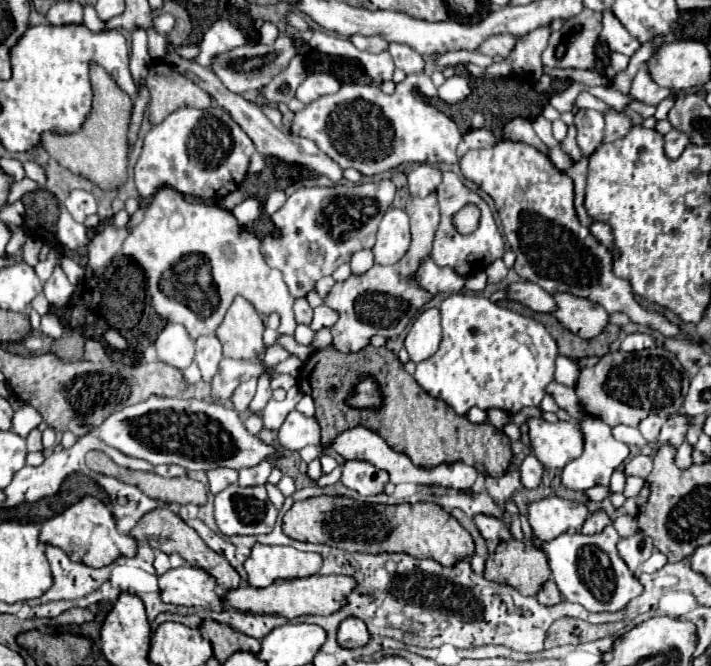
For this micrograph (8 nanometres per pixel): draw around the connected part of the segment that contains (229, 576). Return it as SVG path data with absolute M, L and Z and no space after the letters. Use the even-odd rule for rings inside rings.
M158 507L158 509L146 513L146 515L138 521L138 525L132 529L130 535L132 535L136 541L144 541L144 539L146 539L146 541L150 543L150 547L160 549L160 551L164 551L164 553L178 553L182 559L186 559L188 565L200 567L200 569L208 571L212 577L216 577L218 585L220 585L222 589L226 589L226 591L236 589L236 587L240 585L240 575L238 575L236 569L228 563L228 559L226 559L224 555L218 555L216 551L212 551L212 549L200 539L200 535L198 535L190 525L186 525L186 523L182 521L180 515L172 513L172 511L166 509L166 507Z

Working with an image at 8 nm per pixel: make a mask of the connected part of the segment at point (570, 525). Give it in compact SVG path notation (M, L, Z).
M544 497L528 503L528 521L534 535L542 541L556 539L566 531L576 531L588 517L582 503L572 503L560 497Z

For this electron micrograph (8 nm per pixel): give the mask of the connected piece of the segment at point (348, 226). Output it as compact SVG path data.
M390 179L350 187L334 185L334 187L298 189L294 195L288 197L286 205L272 215L272 221L280 229L280 235L278 237L268 235L262 239L262 255L270 267L276 267L284 273L284 281L294 297L306 297L314 289L318 279L332 275L338 269L338 265L348 263L358 249L370 249L376 243L376 229L382 221L382 215L392 205L394 195L396 187Z

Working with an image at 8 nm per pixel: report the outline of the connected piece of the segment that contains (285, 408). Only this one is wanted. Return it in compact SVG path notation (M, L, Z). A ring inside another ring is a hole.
M292 387L286 395L284 401L274 401L270 399L270 403L262 409L262 421L264 421L264 429L280 429L280 425L284 423L286 415L296 407L296 403L302 399L302 393L298 387Z

